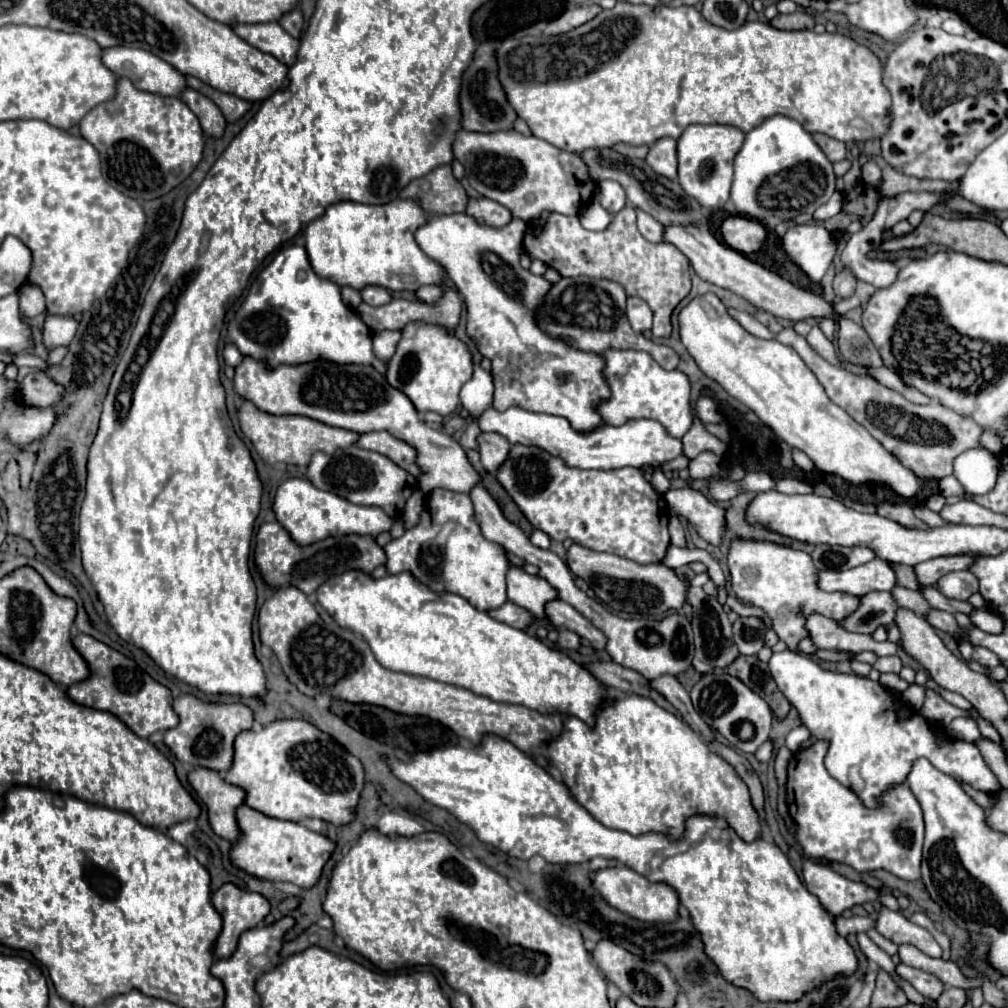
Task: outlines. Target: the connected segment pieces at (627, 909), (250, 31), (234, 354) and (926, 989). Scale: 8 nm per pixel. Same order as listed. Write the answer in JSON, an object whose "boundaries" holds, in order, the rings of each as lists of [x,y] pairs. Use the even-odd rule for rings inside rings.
{"boundaries":[[[[610,867],[594,873],[594,887],[602,893],[602,897],[616,907],[618,911],[650,923],[672,923],[678,917],[678,893],[668,883],[652,883],[644,875],[632,871],[630,867]]],[[[234,23],[234,33],[250,43],[252,47],[274,55],[284,65],[294,65],[294,57],[298,53],[298,39],[290,37],[278,23]]],[[[228,343],[226,347],[224,347],[224,351],[222,351],[222,357],[224,357],[224,361],[226,361],[226,365],[232,365],[232,367],[236,367],[236,365],[240,365],[242,363],[242,353],[232,345],[232,343]]],[[[904,963],[896,965],[896,973],[904,981],[908,981],[916,991],[920,991],[922,995],[926,995],[930,999],[938,999],[938,993],[942,993],[942,981],[936,975],[932,975],[932,973],[908,967]]]]}

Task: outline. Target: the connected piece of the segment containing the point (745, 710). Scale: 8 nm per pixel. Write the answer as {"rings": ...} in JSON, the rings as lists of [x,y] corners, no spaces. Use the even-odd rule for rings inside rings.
{"rings":[[[722,671],[702,675],[700,681],[696,681],[696,685],[692,687],[690,697],[692,697],[694,709],[700,713],[700,717],[744,753],[754,753],[754,749],[758,749],[758,745],[762,745],[762,741],[766,741],[766,737],[770,735],[770,725],[772,725],[770,707],[766,705],[766,701],[758,693],[754,693],[750,687],[746,687],[738,677],[732,677],[732,675],[722,673]],[[742,721],[750,721],[754,725],[752,739],[742,741],[738,737],[738,733],[734,731],[734,727]]]}

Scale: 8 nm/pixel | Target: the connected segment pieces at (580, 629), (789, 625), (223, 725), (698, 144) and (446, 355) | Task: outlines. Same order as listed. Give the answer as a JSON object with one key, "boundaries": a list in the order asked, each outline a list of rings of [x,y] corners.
{"boundaries":[[[[560,599],[550,601],[550,605],[546,605],[546,613],[554,625],[562,625],[562,627],[578,633],[580,637],[586,637],[596,651],[602,651],[606,647],[606,643],[608,643],[606,635],[600,629],[596,629],[584,615],[580,615],[572,605],[568,605]]],[[[736,537],[730,541],[726,565],[730,569],[730,587],[736,597],[746,605],[762,607],[770,615],[778,637],[792,651],[798,651],[798,641],[808,637],[804,621],[810,613],[816,611],[838,621],[846,617],[846,613],[852,613],[860,601],[860,597],[846,597],[846,593],[822,593],[822,589],[814,585],[814,573],[818,573],[818,569],[814,569],[810,555],[778,543]]],[[[180,695],[172,703],[176,715],[180,717],[180,723],[174,729],[164,731],[164,743],[166,747],[176,755],[178,761],[188,763],[192,767],[206,767],[214,769],[218,773],[226,773],[230,769],[232,751],[234,751],[234,737],[240,731],[252,729],[254,715],[244,703],[204,703],[196,699],[194,695]]],[[[688,125],[678,139],[678,183],[702,207],[718,209],[730,197],[734,153],[742,147],[744,133],[730,125]]],[[[412,321],[402,331],[402,339],[394,357],[388,361],[386,379],[402,389],[418,411],[434,411],[444,417],[452,415],[460,405],[460,389],[472,377],[472,353],[468,345],[442,325]]]]}

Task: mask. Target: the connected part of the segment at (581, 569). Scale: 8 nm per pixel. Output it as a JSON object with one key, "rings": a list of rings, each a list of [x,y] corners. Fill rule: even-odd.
{"rings":[[[574,543],[566,551],[566,561],[570,571],[576,577],[582,577],[596,593],[600,601],[604,601],[614,615],[620,615],[622,619],[656,619],[662,617],[662,613],[670,609],[680,609],[686,593],[688,593],[688,583],[676,575],[674,569],[664,567],[662,563],[652,563],[652,565],[638,565],[630,559],[610,555],[610,553],[598,553],[588,547],[582,547]]]}

